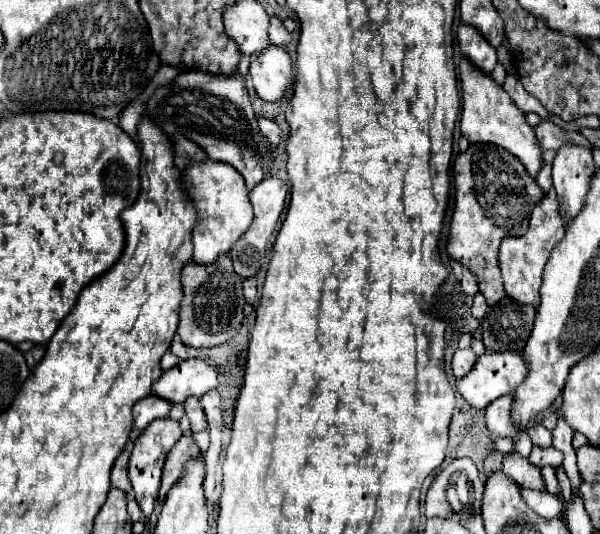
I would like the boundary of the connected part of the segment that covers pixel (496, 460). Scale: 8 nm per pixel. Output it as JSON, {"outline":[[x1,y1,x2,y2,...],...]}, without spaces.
{"outline":[[489,452,489,456,485,458,485,474,487,476,493,474,493,472,497,472,497,470,501,470,501,458,503,458,503,454]]}

